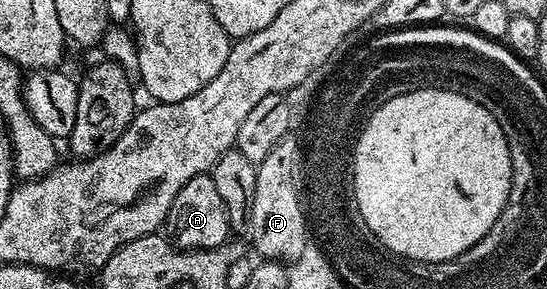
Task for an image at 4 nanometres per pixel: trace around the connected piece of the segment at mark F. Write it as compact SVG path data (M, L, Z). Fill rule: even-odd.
M287 136L279 144L275 144L275 148L271 148L271 152L267 152L267 156L261 162L256 163L257 179L255 180L255 200L253 201L253 207L249 213L249 224L247 227L247 234L253 237L253 246L261 253L260 257L265 260L276 260L282 264L292 264L299 256L300 252L307 241L307 235L305 235L305 228L307 232L307 210L303 205L303 198L301 202L301 154L297 151L297 142L293 139L293 136Z

